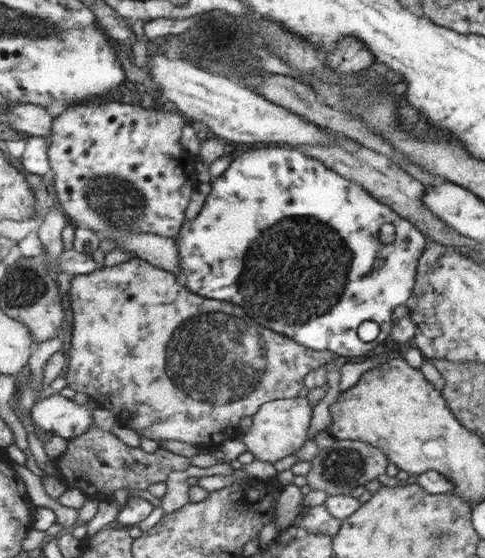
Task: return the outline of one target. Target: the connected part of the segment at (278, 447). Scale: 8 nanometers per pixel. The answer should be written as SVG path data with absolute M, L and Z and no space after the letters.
M304 397L272 400L260 406L251 418L250 427L245 432L240 432L238 437L245 444L245 451L250 452L254 459L273 464L276 460L293 454L296 448L304 444L310 422L310 406Z

